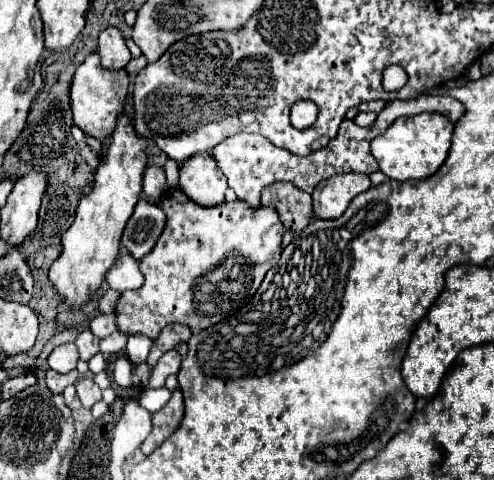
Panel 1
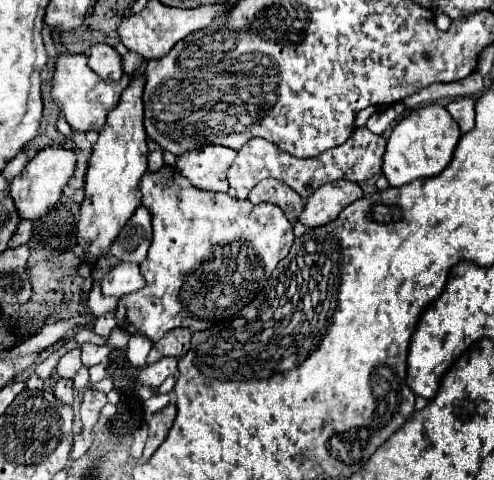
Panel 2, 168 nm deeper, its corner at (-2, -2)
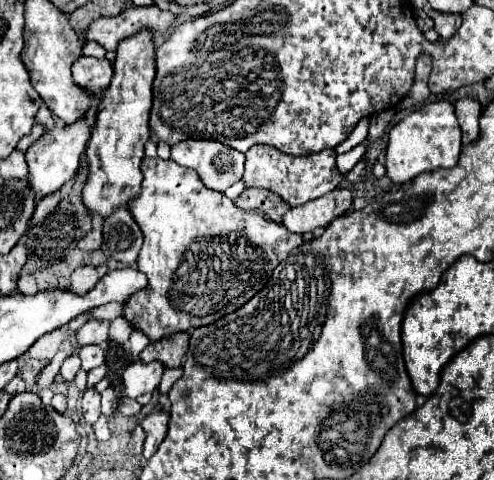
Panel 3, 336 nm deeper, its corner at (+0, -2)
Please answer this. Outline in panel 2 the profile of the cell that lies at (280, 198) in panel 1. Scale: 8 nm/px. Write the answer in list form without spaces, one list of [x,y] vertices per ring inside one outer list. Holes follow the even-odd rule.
[[[264,179],[264,181],[260,181],[250,191],[248,199],[252,203],[268,201],[268,203],[278,205],[284,211],[284,215],[288,217],[288,221],[292,221],[292,223],[298,219],[298,215],[304,209],[304,199],[294,189],[290,189],[288,185],[284,185],[284,183],[276,181],[276,179]]]

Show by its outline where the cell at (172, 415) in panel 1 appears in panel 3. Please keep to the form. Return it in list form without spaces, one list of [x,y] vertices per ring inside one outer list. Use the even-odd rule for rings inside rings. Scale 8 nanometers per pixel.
[[[156,409],[152,413],[148,413],[142,421],[140,421],[142,429],[146,431],[146,441],[144,441],[144,457],[150,459],[152,453],[158,449],[158,445],[164,441],[166,431],[168,431],[168,413]]]

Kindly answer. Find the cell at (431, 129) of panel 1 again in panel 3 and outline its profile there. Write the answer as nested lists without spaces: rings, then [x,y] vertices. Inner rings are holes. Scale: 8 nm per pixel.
[[[450,101],[430,103],[424,107],[424,111],[414,111],[390,131],[386,149],[386,175],[394,183],[406,183],[424,171],[450,169],[458,163],[460,149],[460,127],[454,115],[454,105]]]

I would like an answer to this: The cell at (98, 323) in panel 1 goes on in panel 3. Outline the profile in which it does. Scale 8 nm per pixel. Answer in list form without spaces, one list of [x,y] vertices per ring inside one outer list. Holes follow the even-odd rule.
[[[88,319],[76,333],[76,341],[80,347],[86,345],[100,345],[108,339],[108,329],[110,323],[108,321],[98,321],[98,319]]]

